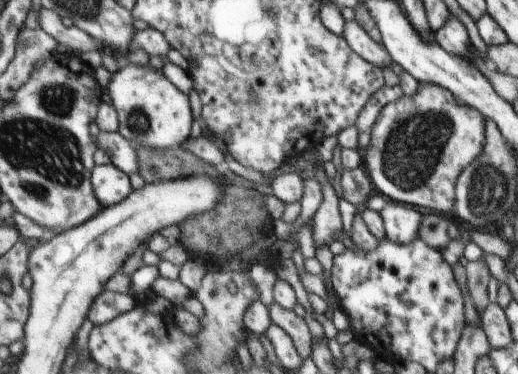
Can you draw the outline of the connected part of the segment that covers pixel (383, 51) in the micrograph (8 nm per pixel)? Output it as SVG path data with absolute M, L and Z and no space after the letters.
M356 21L345 23L342 37L368 63L375 65L381 70L391 67L393 59L384 44L372 40L370 35Z

